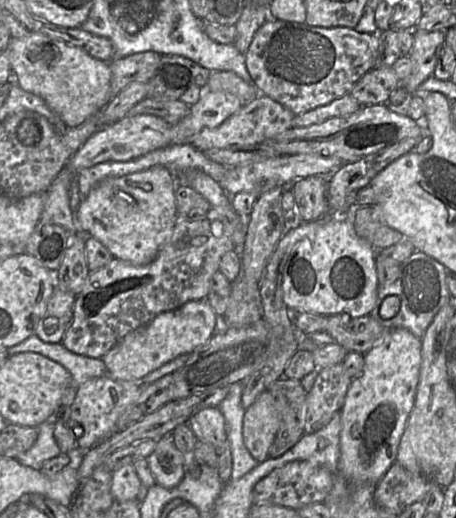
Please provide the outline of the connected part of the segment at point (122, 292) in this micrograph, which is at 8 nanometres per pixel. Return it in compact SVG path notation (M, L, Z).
M214 208L203 216L178 215L171 238L160 248L152 262L134 265L113 258L109 264L90 271L82 291L76 297L73 321L62 340L63 345L80 355L102 358L126 334L147 324L158 314L179 308L192 300L207 298L210 280L219 270L222 256L234 249L233 232L230 221Z

